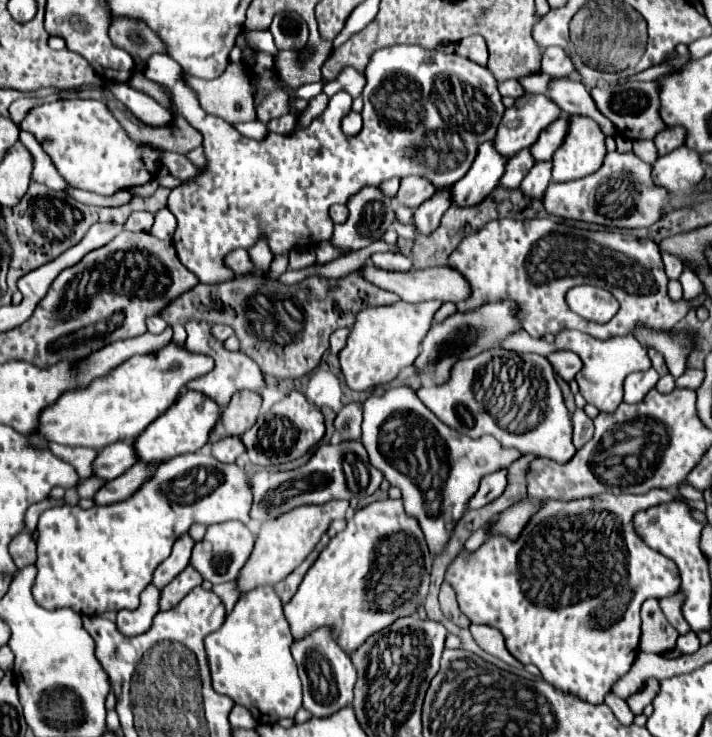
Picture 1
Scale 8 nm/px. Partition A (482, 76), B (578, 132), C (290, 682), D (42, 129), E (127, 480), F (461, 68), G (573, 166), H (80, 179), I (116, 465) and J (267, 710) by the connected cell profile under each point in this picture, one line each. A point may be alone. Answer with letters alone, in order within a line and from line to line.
A F
B G
C J
D H
E
I

